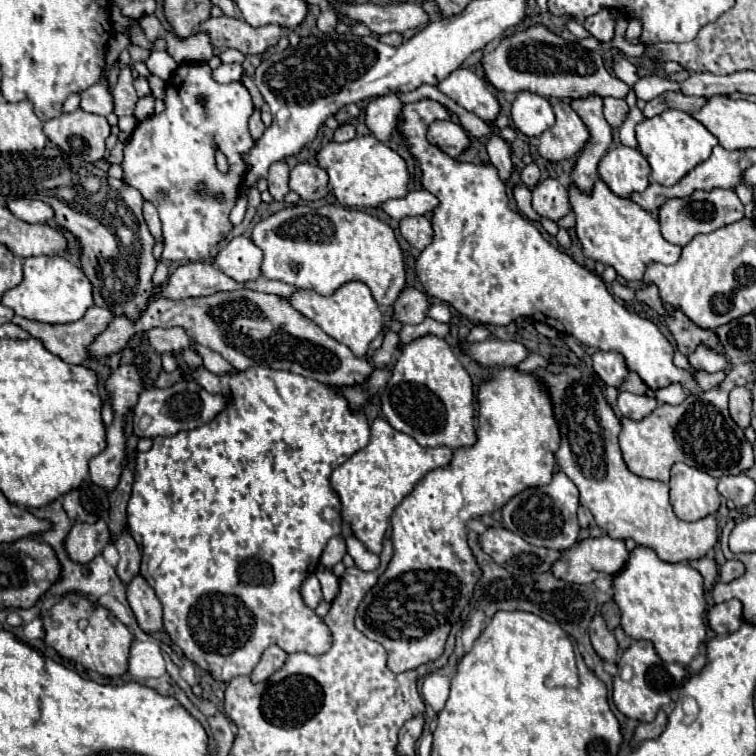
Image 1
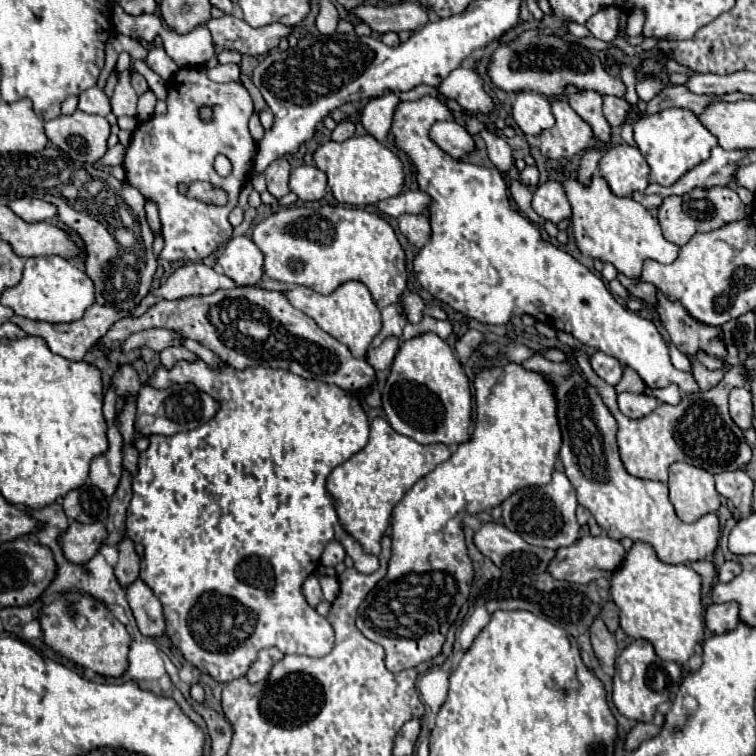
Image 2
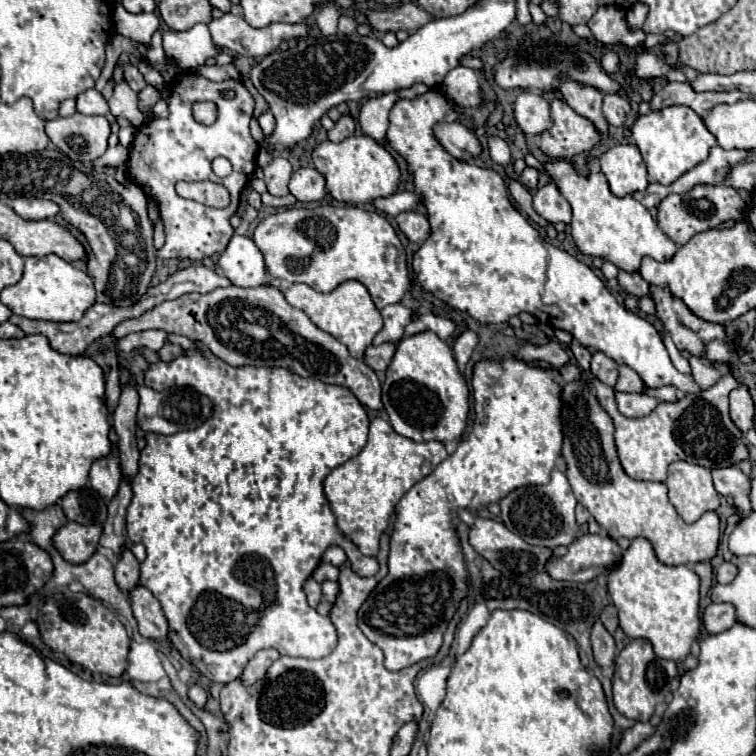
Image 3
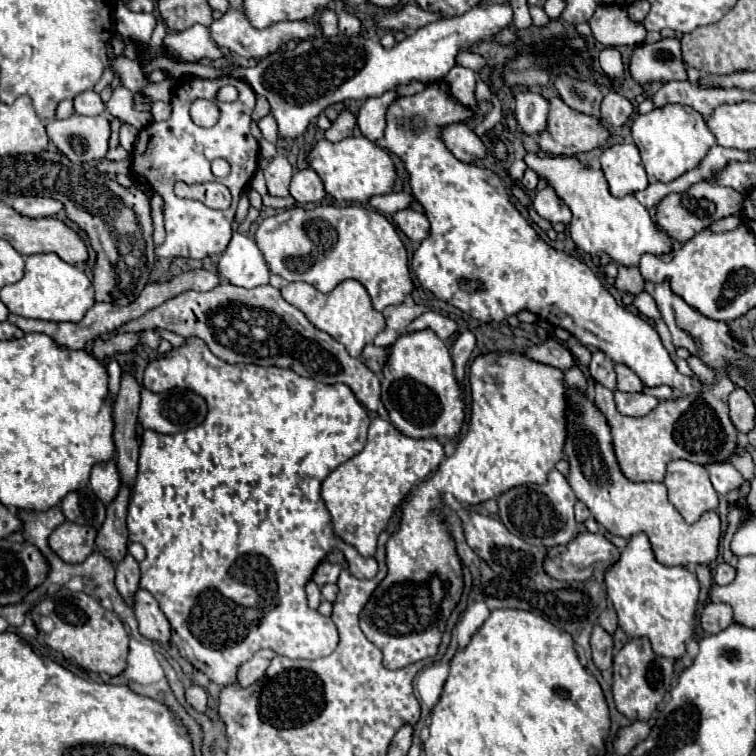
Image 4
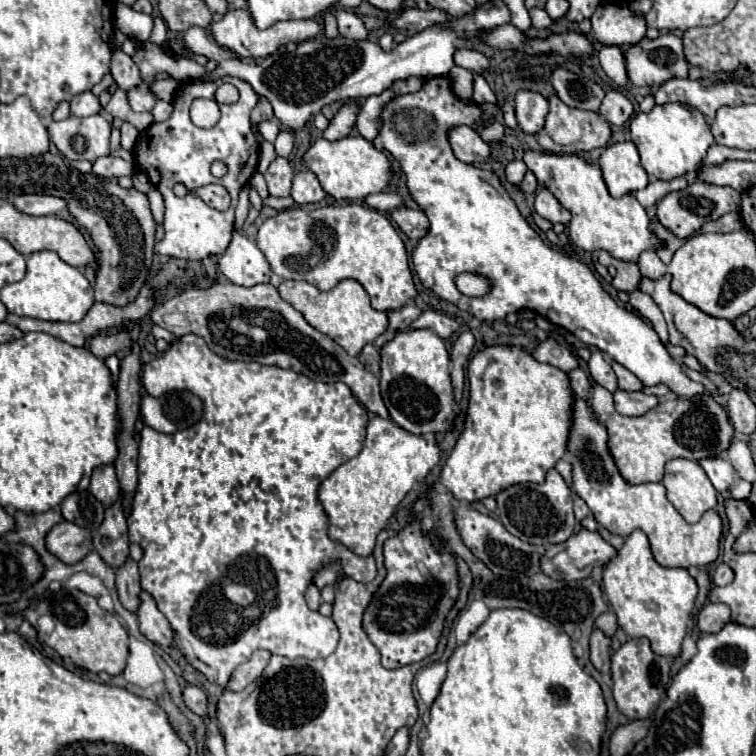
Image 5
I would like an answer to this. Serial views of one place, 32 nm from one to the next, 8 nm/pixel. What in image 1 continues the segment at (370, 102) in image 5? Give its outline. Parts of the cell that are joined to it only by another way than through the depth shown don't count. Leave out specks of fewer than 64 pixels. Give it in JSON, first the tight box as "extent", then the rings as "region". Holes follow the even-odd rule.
{"extent":[364,94,402,142],"region":[[[386,94],[386,96],[374,98],[364,108],[364,122],[366,122],[368,130],[380,142],[388,142],[390,140],[400,108],[402,108],[402,102],[400,102],[400,98],[396,94]]]}

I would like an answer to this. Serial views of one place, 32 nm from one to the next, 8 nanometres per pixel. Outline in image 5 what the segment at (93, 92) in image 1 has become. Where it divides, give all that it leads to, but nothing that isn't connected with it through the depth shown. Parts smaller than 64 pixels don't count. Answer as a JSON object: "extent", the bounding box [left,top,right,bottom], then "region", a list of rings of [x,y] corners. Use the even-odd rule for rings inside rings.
{"extent":[70,92,102,118],"region":[[[82,92],[82,94],[76,94],[70,102],[70,114],[72,116],[80,116],[80,118],[88,118],[88,116],[94,116],[102,110],[98,98],[92,94],[92,92]]]}

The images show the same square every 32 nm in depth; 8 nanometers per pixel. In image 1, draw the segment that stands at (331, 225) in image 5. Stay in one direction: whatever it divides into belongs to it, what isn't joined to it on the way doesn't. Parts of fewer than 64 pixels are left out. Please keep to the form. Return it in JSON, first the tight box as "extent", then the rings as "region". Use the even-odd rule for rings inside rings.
{"extent":[252,206,406,308],"region":[[[288,206],[260,220],[252,230],[252,242],[264,252],[262,274],[298,288],[330,296],[350,280],[364,282],[380,308],[392,306],[406,286],[404,254],[394,230],[380,218],[344,206]]]}

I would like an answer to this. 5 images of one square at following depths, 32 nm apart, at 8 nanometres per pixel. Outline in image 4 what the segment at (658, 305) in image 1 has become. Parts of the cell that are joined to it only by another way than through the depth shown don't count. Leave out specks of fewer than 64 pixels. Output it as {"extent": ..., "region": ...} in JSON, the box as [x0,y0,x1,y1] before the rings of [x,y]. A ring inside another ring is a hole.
{"extent":[614,264,644,294],"region":[[[616,264],[616,266],[618,266],[618,276],[616,276],[614,286],[622,292],[628,292],[628,294],[642,292],[644,278],[642,278],[640,270],[636,266],[632,266],[632,268],[624,268],[622,264]]]}

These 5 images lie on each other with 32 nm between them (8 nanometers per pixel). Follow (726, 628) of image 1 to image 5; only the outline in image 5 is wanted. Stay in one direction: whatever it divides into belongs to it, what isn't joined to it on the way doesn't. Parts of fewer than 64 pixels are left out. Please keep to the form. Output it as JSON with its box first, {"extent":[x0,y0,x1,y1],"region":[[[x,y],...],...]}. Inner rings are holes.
{"extent":[698,602,730,632],"region":[[[708,602],[698,614],[698,628],[702,632],[720,632],[726,622],[730,622],[730,608],[726,604]]]}

